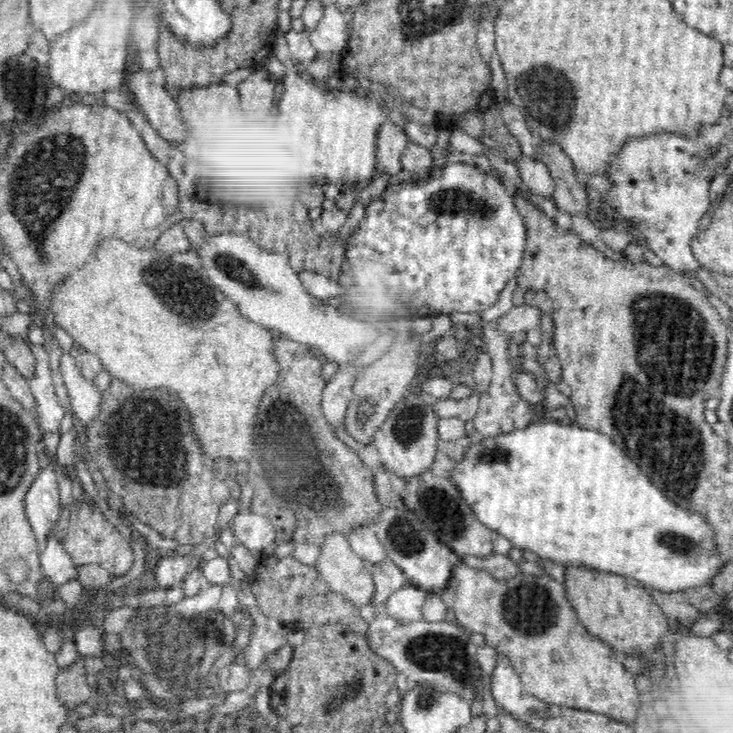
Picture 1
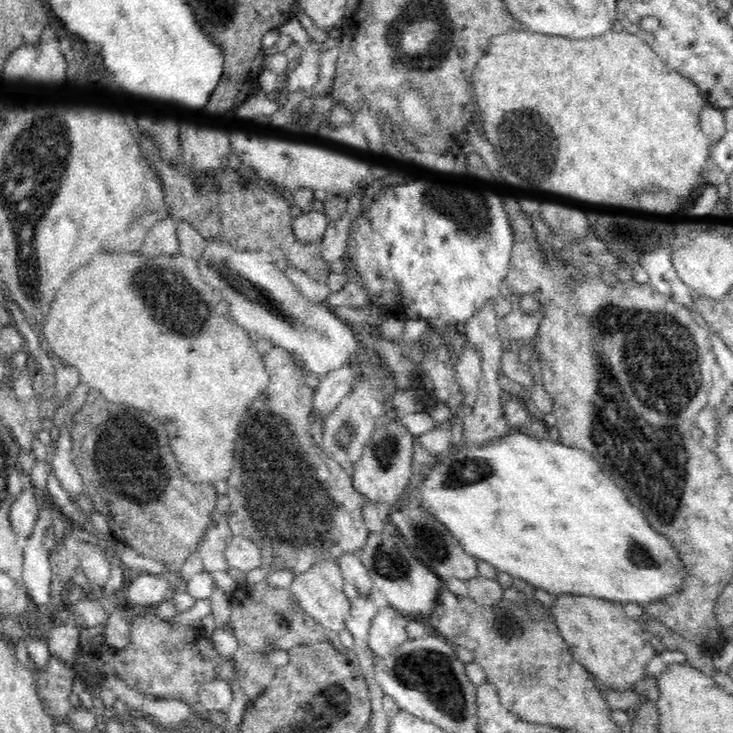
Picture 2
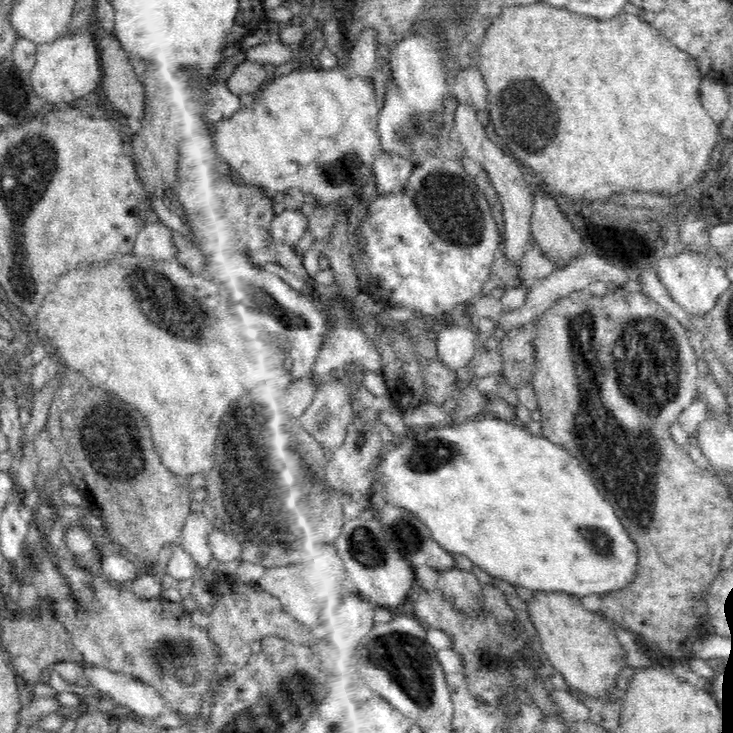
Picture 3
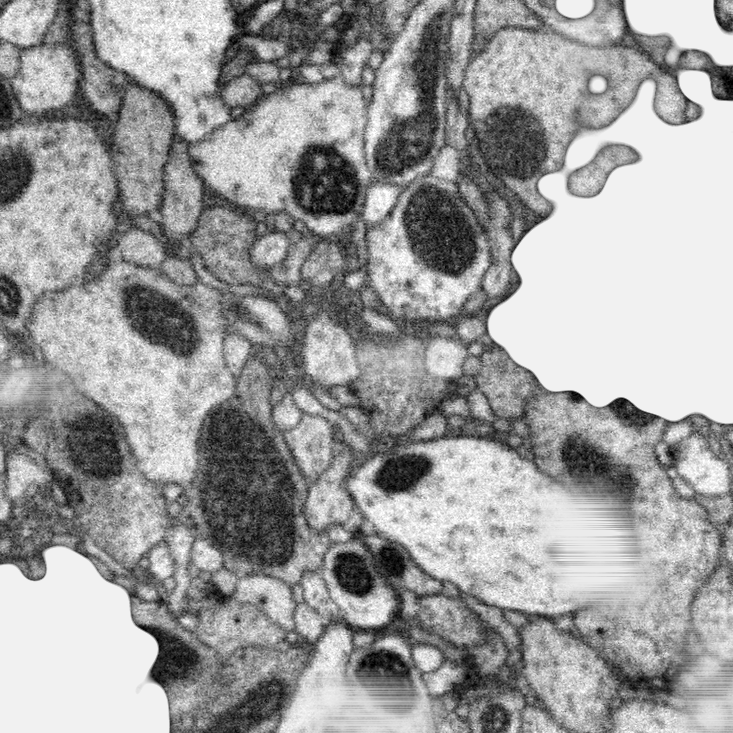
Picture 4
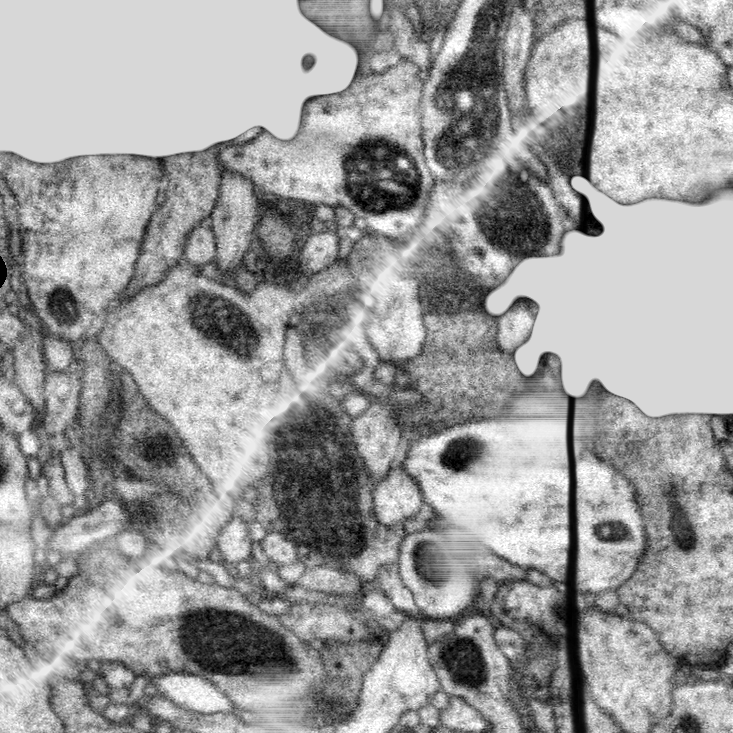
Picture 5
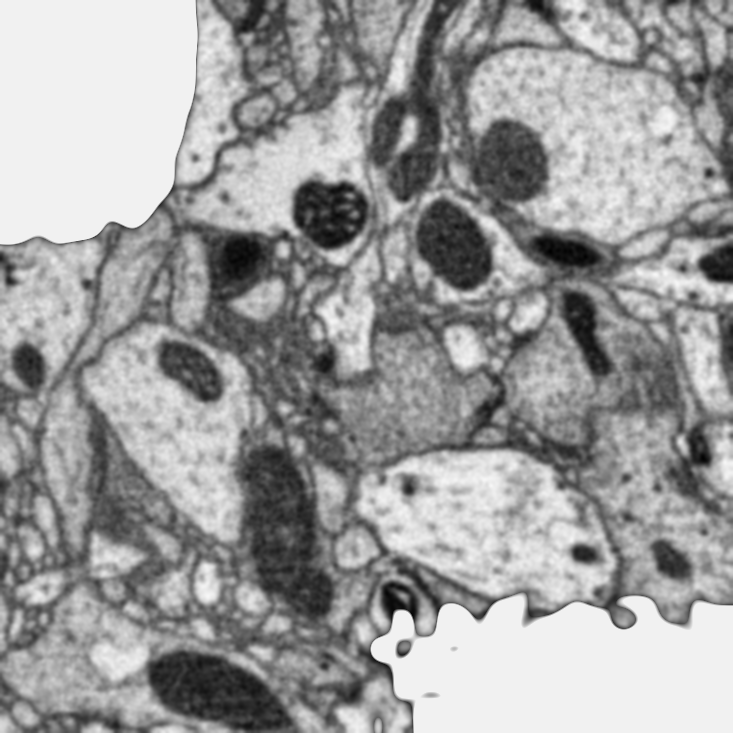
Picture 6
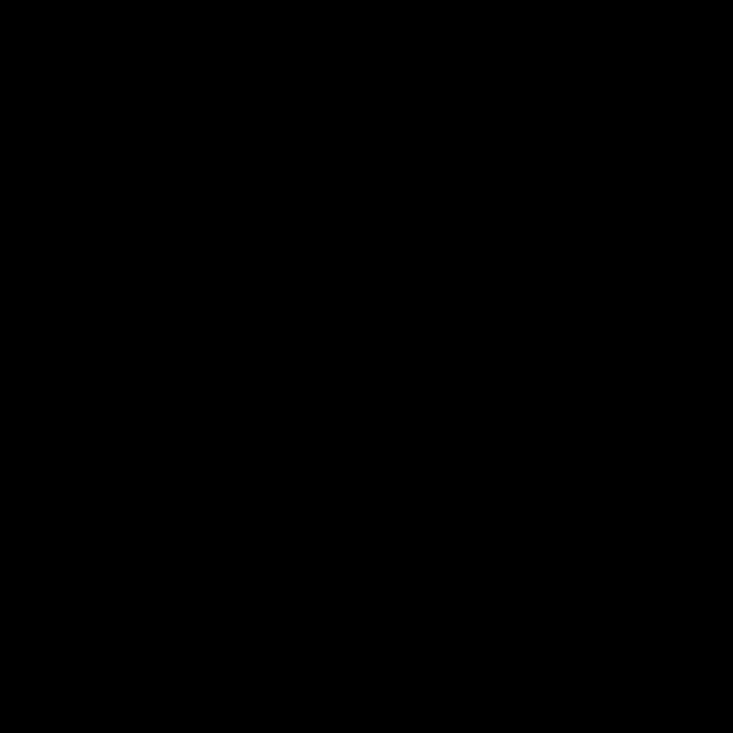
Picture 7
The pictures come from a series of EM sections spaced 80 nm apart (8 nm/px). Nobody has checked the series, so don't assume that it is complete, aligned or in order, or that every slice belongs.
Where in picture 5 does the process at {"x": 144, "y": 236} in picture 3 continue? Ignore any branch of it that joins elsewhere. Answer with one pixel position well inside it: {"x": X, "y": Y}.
{"x": 202, "y": 246}

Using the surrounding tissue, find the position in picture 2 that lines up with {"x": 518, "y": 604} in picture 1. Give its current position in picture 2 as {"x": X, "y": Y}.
{"x": 497, "y": 620}

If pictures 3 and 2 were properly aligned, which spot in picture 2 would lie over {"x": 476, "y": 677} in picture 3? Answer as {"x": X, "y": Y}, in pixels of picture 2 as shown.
{"x": 513, "y": 692}

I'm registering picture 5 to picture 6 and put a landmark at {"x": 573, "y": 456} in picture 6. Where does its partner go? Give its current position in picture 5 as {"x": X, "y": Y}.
{"x": 600, "y": 434}

